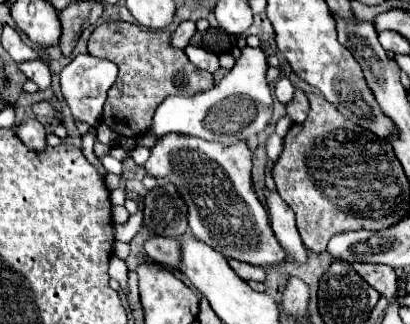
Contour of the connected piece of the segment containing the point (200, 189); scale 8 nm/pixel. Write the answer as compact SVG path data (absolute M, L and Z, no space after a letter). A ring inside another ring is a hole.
M167 133L151 147L151 157L143 167L149 177L167 179L175 185L189 209L187 219L193 235L227 259L249 265L273 265L287 257L269 229L267 211L253 189L251 151L247 149L247 143L223 147L221 143L203 141L191 135Z

